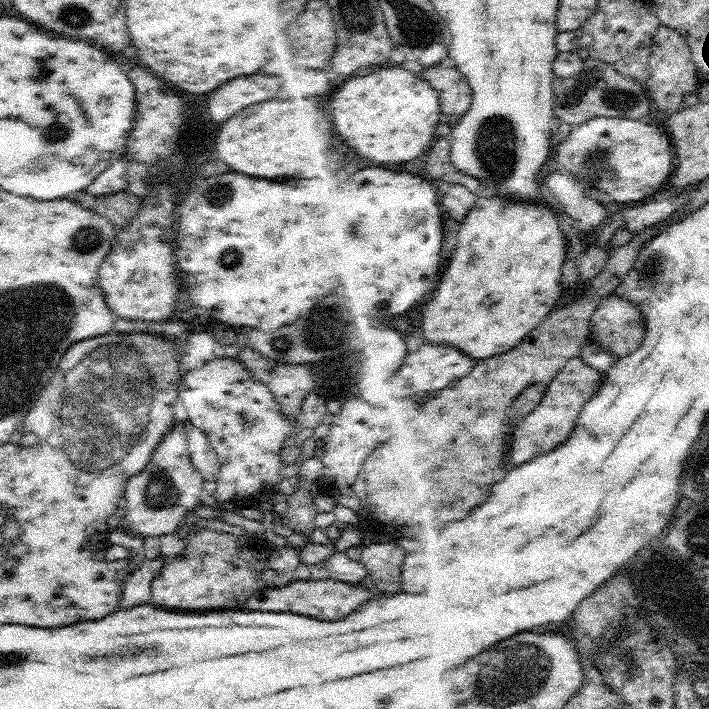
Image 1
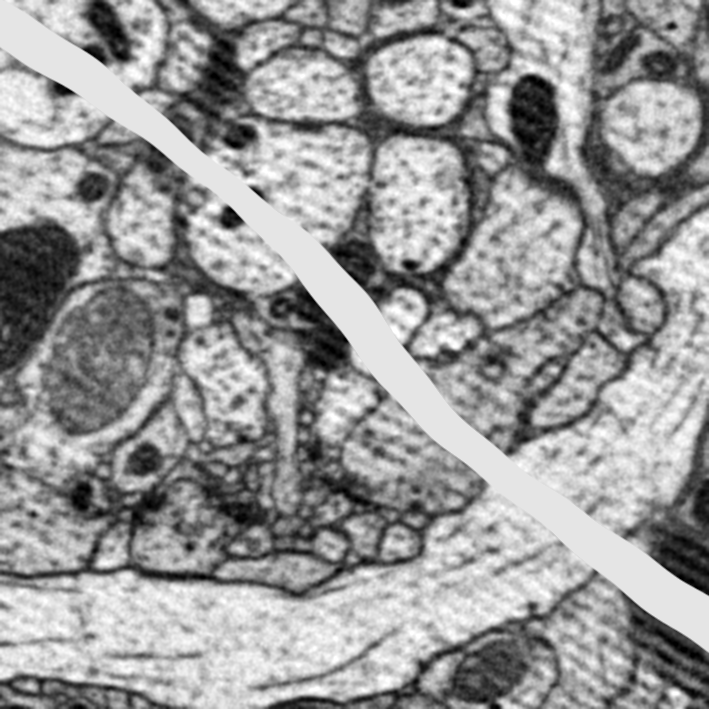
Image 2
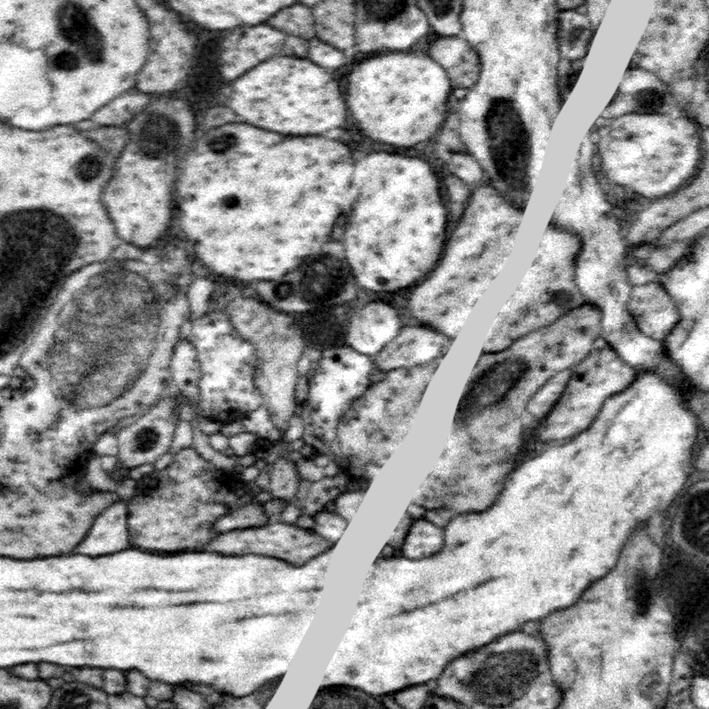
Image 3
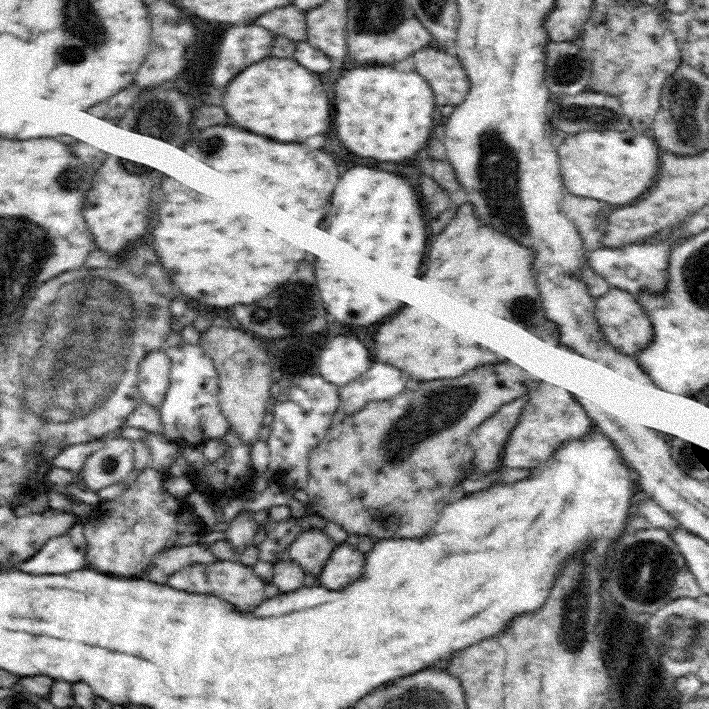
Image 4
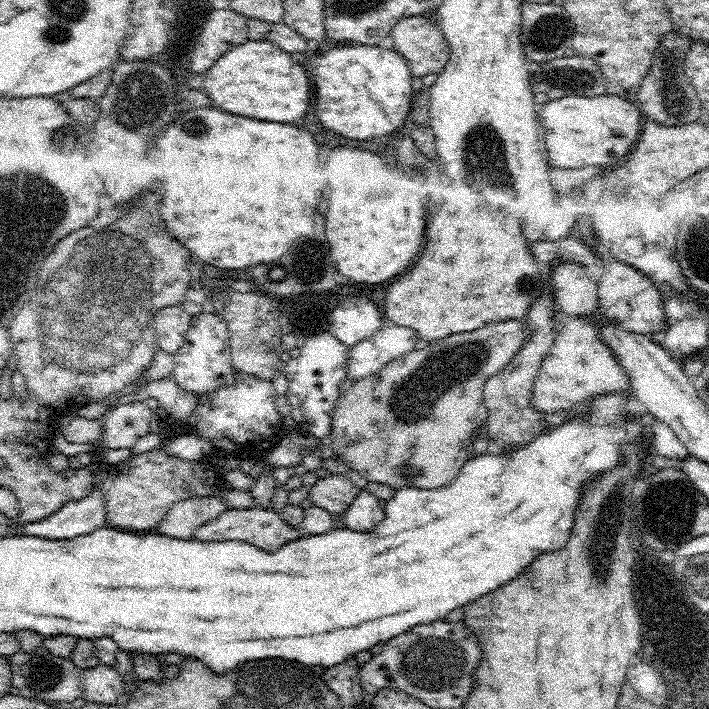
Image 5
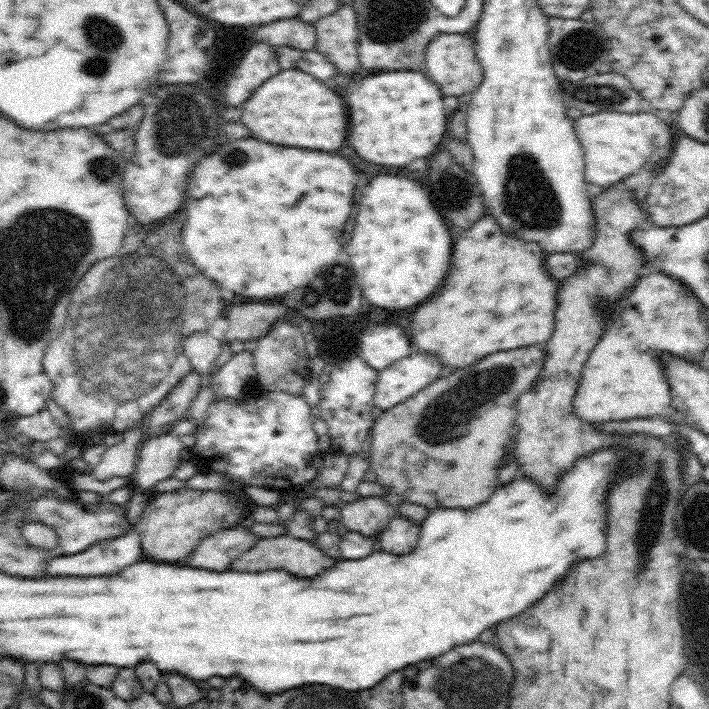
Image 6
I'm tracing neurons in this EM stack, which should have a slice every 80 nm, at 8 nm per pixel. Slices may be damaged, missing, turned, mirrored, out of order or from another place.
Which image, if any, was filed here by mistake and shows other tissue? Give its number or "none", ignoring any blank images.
none

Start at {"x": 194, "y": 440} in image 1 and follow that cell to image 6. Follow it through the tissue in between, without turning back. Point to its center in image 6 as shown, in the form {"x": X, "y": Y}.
{"x": 202, "y": 350}

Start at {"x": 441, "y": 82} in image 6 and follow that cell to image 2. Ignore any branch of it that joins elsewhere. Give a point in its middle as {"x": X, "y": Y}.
{"x": 489, "y": 45}

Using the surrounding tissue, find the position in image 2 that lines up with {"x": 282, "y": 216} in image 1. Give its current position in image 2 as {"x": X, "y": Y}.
{"x": 304, "y": 156}

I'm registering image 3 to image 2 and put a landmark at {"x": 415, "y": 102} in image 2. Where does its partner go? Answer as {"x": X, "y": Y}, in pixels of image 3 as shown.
{"x": 396, "y": 114}

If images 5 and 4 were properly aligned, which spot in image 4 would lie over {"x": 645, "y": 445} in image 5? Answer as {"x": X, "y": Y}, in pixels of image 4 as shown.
{"x": 624, "y": 505}

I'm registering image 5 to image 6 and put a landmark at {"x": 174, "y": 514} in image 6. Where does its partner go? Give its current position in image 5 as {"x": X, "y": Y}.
{"x": 138, "y": 485}

